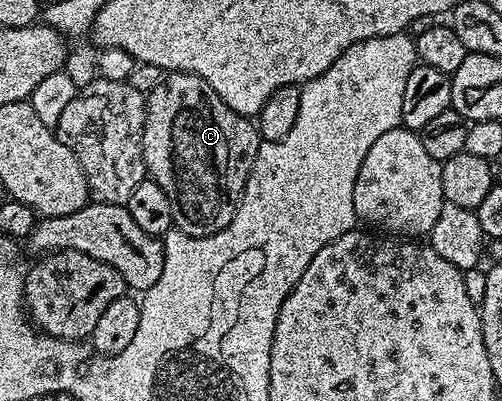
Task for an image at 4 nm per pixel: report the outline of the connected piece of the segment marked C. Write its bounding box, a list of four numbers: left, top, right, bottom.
[142,72,260,237]

